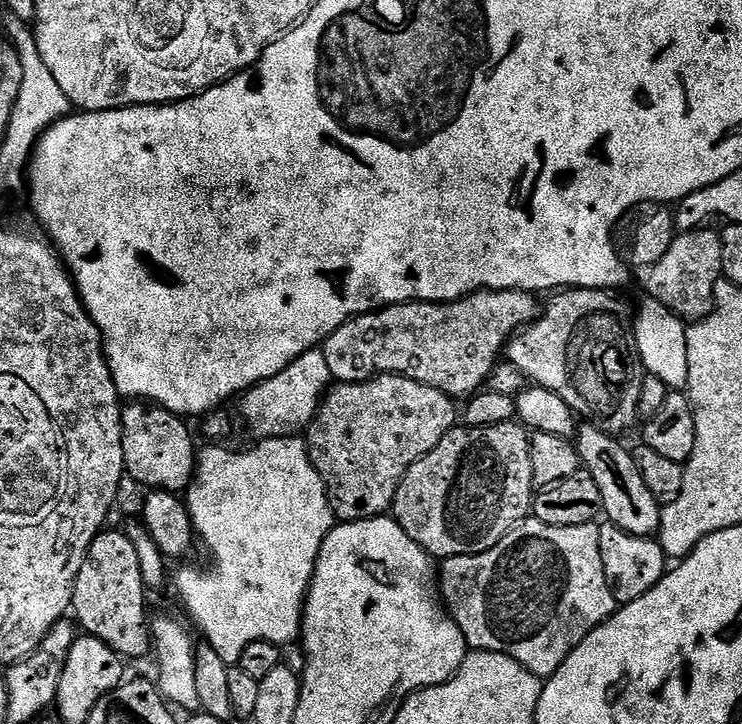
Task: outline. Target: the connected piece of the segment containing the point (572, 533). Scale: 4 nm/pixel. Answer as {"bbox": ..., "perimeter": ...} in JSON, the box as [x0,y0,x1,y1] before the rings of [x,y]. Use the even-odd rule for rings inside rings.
{"bbox":[438,518,618,678],"perimeter":[[[529,518],[511,528],[490,550],[473,556],[450,556],[439,565],[438,587],[444,607],[462,630],[469,649],[497,652],[514,658],[527,672],[547,678],[597,626],[605,624],[618,607],[602,570],[600,524],[550,526]]]}

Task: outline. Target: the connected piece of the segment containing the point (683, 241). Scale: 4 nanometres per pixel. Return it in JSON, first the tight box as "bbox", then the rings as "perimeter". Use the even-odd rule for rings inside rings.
{"bbox":[647,226,723,322],"perimeter":[[[704,226],[699,230],[680,232],[670,246],[670,250],[666,250],[662,262],[647,269],[647,295],[651,299],[662,302],[666,310],[670,310],[685,322],[705,320],[716,304],[714,290],[717,282],[722,279],[723,271],[722,242],[719,231],[711,232],[708,226]]]}

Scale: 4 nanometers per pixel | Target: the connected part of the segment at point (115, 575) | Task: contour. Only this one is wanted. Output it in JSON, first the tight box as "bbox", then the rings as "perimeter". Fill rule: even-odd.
{"bbox":[71,531,153,658],"perimeter":[[[101,531],[94,538],[82,562],[82,570],[78,570],[71,611],[75,623],[87,635],[106,642],[106,646],[110,646],[121,658],[144,656],[147,652],[149,655],[153,643],[150,615],[144,605],[146,589],[142,566],[138,562],[138,550],[134,550],[134,542],[130,542],[123,531],[108,531]]]}

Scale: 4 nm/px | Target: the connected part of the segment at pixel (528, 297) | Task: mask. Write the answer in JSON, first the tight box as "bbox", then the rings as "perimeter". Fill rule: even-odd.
{"bbox":[322,290,538,398],"perimeter":[[[481,290],[471,292],[469,296],[461,296],[459,300],[447,302],[413,302],[410,304],[392,304],[388,308],[380,308],[376,312],[365,312],[362,316],[354,316],[347,320],[338,330],[330,334],[330,338],[324,341],[322,351],[325,354],[326,363],[330,368],[333,381],[341,384],[358,384],[362,380],[370,380],[374,376],[405,376],[411,380],[422,382],[431,388],[442,390],[446,395],[453,398],[471,397],[481,391],[488,383],[488,375],[494,370],[494,366],[501,359],[502,353],[507,349],[509,340],[520,331],[521,328],[528,327],[538,315],[537,297],[530,292],[519,292],[518,290]]]}

